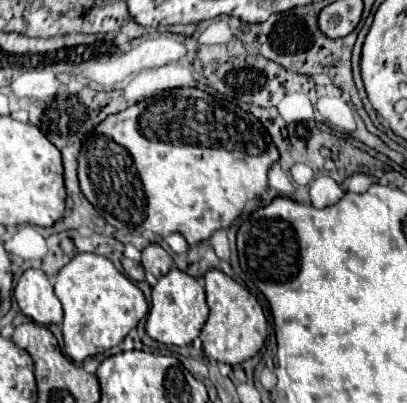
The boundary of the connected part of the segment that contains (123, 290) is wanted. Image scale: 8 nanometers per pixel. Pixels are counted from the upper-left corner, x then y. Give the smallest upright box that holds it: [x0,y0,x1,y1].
[55,254,149,364]

